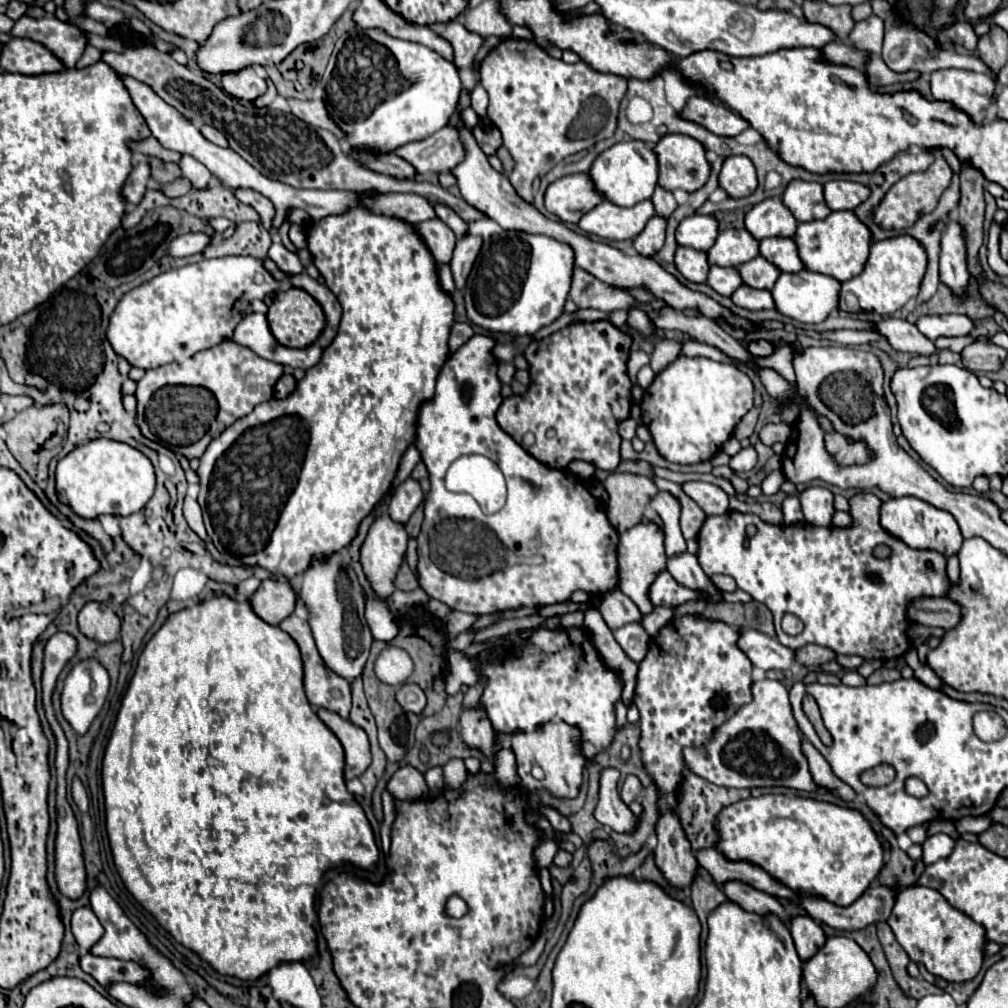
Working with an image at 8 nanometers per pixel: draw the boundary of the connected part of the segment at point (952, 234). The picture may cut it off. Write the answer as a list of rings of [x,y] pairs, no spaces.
[[[950,222],[942,234],[942,254],[940,254],[940,280],[960,294],[968,282],[966,266],[966,234],[958,222]]]

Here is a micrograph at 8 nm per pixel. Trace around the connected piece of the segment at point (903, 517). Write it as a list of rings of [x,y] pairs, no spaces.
[[[890,498],[882,504],[882,526],[902,542],[906,542],[910,548],[928,548],[944,554],[946,558],[956,556],[962,546],[962,532],[958,522],[954,522],[952,514],[946,514],[946,510],[938,510],[936,506],[926,506],[926,502],[918,502],[918,498]]]

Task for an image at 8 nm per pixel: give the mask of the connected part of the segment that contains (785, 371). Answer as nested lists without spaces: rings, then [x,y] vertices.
[[[780,348],[772,356],[766,358],[752,358],[758,366],[768,366],[774,368],[778,374],[782,374],[786,380],[794,382],[794,370],[792,370],[792,354],[790,348]]]

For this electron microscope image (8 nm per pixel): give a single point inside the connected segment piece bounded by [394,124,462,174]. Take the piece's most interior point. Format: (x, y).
(442, 151)

